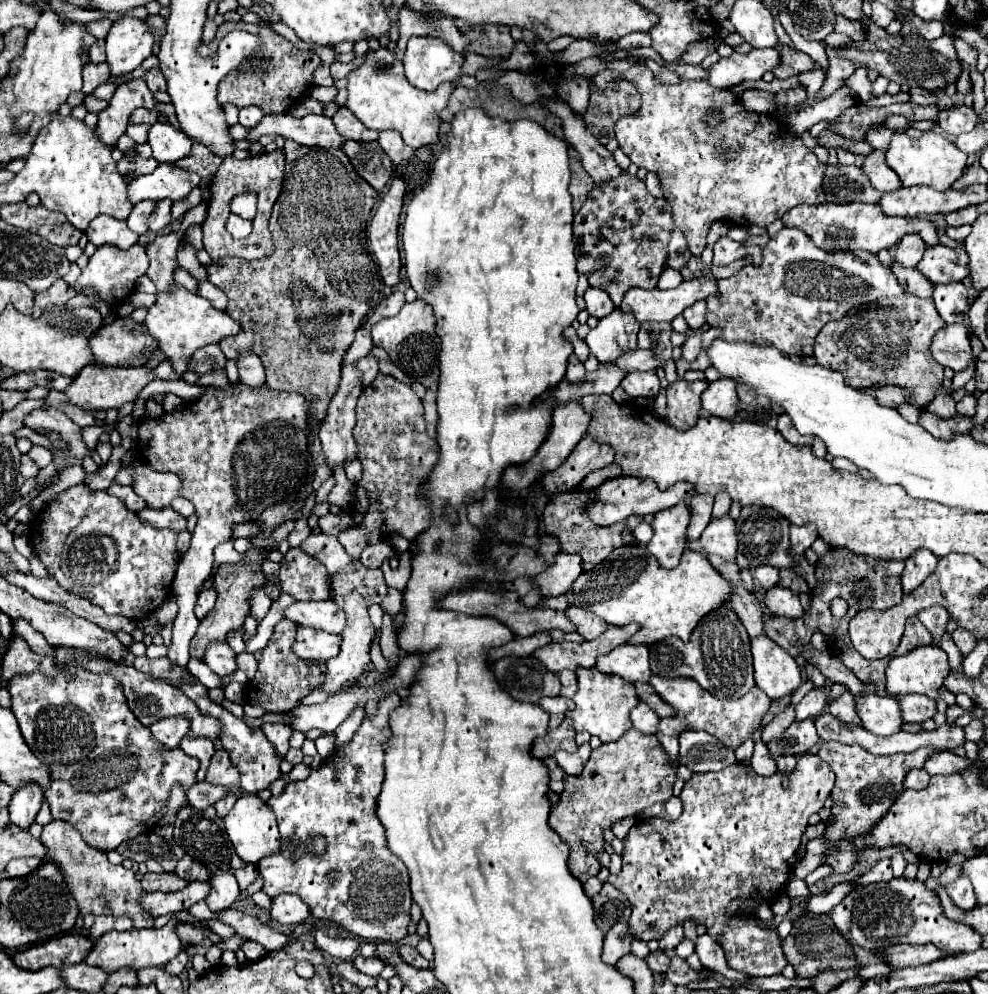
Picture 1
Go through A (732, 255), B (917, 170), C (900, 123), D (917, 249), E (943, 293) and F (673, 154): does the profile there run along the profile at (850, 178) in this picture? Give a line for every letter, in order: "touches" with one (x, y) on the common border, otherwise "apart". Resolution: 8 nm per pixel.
A: apart
B: apart
C: apart
D: apart
E: apart
F: touches (822, 183)

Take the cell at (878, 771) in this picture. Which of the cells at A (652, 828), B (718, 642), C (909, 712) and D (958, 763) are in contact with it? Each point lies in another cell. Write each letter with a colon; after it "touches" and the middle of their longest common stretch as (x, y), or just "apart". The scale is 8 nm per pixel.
A: touches (829, 767)
B: apart
C: apart
D: touches (926, 759)

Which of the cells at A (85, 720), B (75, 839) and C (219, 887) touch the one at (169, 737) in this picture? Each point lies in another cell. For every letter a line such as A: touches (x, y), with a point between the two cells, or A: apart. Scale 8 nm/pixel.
A: touches (158, 742)
B: apart
C: apart

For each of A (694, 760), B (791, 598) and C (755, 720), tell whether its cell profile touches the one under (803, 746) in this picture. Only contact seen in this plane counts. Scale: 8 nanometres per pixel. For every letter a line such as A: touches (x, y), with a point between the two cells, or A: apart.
A: apart
B: apart
C: apart

